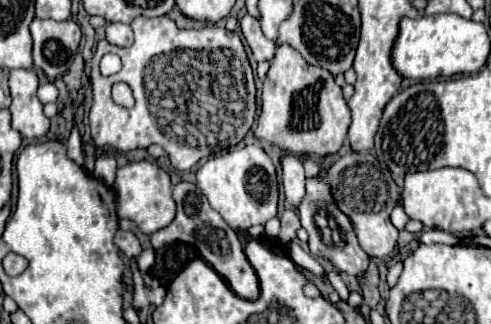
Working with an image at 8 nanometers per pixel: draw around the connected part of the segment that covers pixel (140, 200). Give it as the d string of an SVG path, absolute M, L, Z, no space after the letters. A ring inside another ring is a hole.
M149 160L129 162L121 168L117 168L117 178L115 178L113 188L117 192L119 218L133 220L139 226L139 230L145 234L153 234L153 232L165 228L175 218L176 203L171 196L171 190L173 190L171 178L165 170L161 170L157 164L153 164Z

